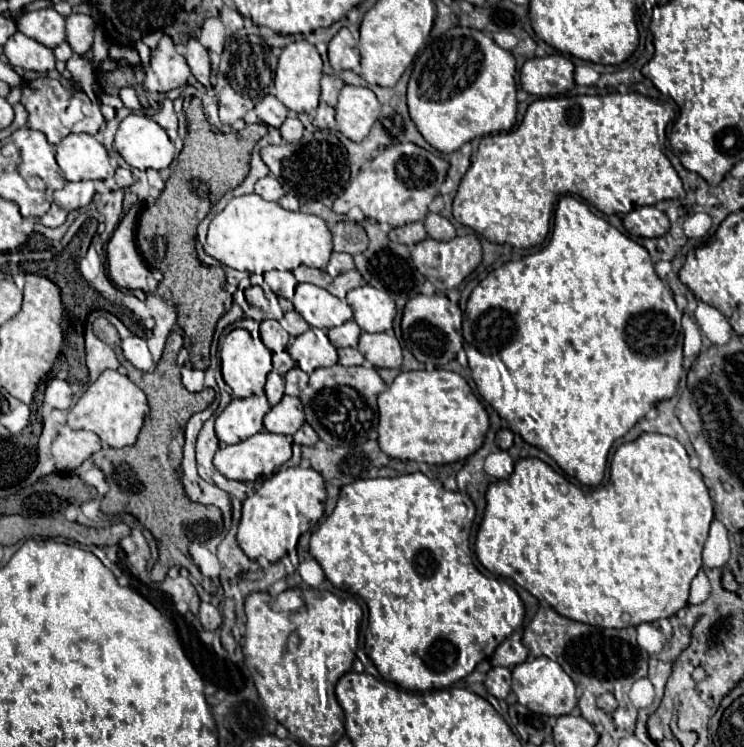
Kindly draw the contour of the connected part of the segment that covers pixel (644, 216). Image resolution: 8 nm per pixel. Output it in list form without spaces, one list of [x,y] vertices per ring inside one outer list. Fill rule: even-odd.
[[[635,207],[623,217],[623,225],[635,237],[661,237],[669,231],[669,217],[657,207]]]

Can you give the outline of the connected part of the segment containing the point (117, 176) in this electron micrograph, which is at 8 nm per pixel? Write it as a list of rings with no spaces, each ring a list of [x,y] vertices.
[[[123,167],[116,169],[113,179],[120,189],[129,187],[135,182],[131,170]]]

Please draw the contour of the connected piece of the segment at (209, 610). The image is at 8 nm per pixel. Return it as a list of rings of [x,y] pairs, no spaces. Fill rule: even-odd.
[[[201,603],[201,607],[199,607],[199,621],[201,621],[201,625],[207,631],[215,631],[223,623],[223,615],[211,603]]]

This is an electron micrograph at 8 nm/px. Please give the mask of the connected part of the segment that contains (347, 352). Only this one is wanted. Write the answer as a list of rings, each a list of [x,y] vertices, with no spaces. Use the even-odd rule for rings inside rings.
[[[347,347],[347,349],[339,349],[339,363],[341,365],[365,365],[365,357],[355,347]]]

